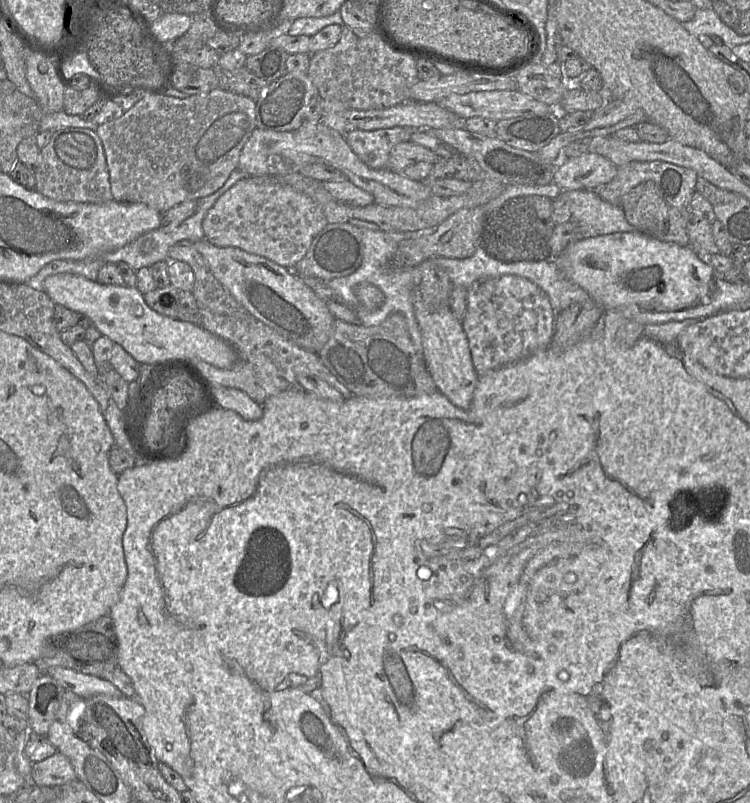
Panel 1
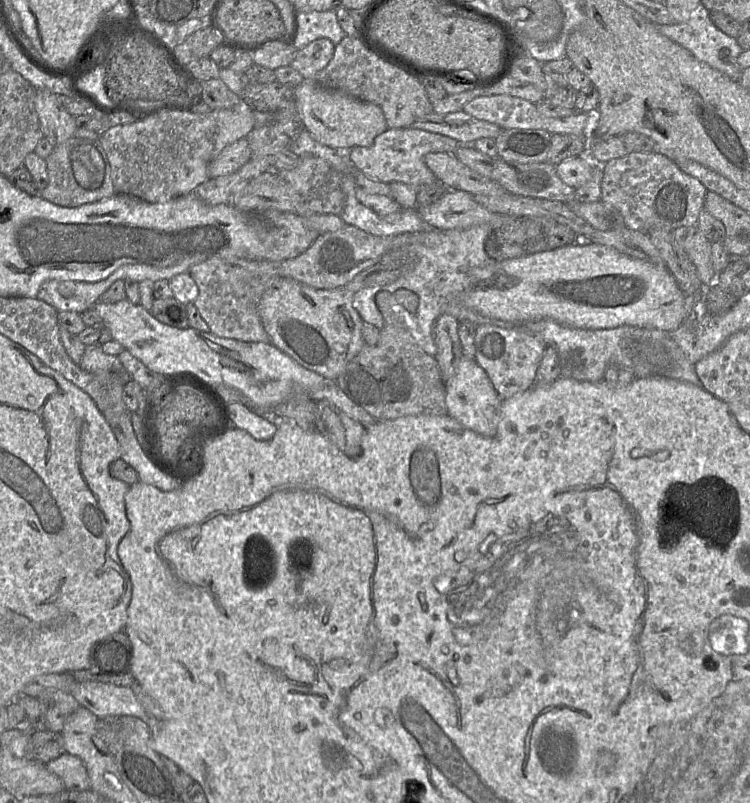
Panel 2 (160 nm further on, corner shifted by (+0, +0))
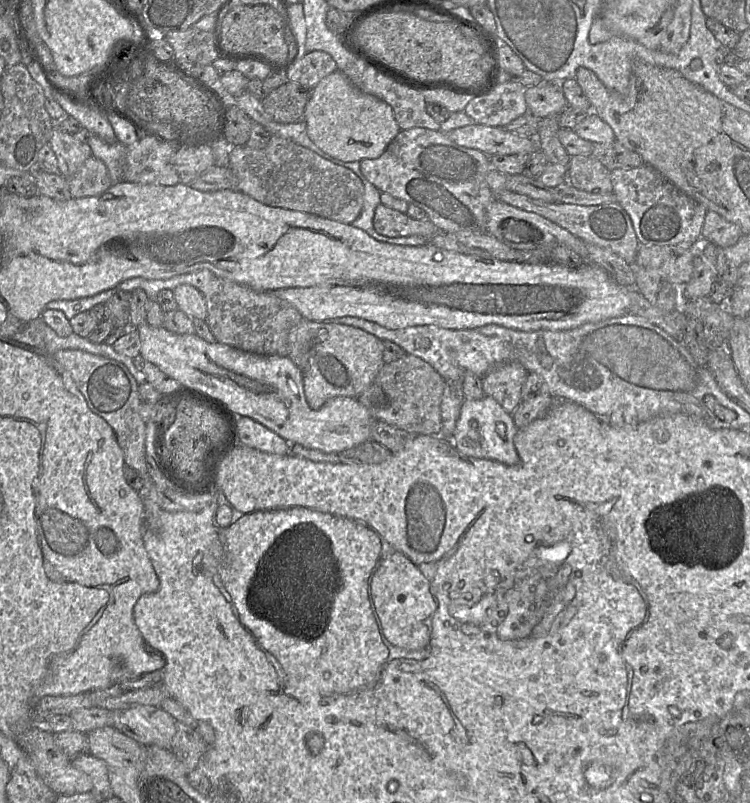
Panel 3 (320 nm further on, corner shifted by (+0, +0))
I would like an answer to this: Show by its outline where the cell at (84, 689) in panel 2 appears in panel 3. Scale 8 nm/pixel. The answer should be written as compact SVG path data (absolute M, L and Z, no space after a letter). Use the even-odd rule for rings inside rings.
M139 705L122 711L113 711L115 729L141 743L171 750L176 733L176 720L160 707Z

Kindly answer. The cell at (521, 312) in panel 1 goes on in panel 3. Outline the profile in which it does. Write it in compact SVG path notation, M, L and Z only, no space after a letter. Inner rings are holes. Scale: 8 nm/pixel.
M517 362L499 365L482 377L483 392L512 415L521 400L521 390L528 374Z

